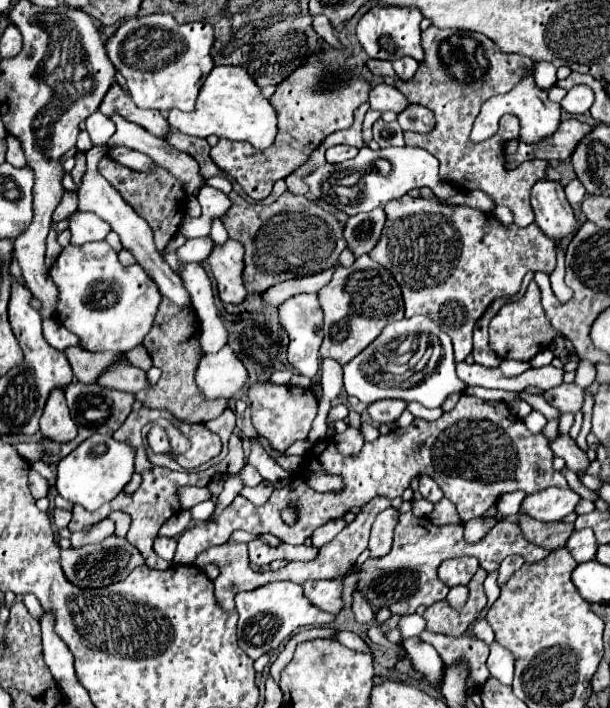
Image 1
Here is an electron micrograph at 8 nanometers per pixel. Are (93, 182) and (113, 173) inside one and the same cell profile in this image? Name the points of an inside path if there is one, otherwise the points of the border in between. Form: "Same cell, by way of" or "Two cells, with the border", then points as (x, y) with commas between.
Two cells, with the border (107, 155), (104, 155), (99, 160), (98, 171), (109, 184), (114, 185), (115, 190), (121, 194), (123, 200), (143, 219)

